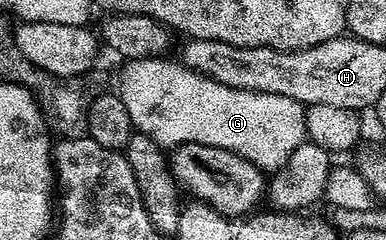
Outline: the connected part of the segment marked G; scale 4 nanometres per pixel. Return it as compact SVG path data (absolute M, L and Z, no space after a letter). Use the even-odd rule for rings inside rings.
M139 57L126 60L122 64L125 66L121 69L119 96L127 107L130 122L136 132L146 133L158 145L176 147L184 145L186 141L194 141L200 145L210 145L237 153L262 171L276 171L307 139L304 104L298 104L281 94L229 87L213 77L205 77L202 73L196 73L194 69L185 68L176 60L173 60L174 62L169 60L159 57Z

